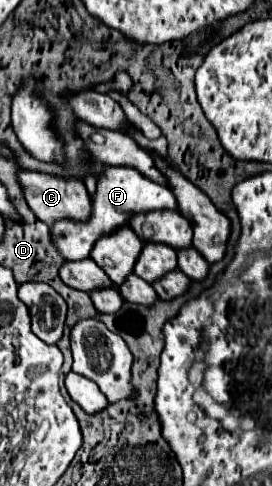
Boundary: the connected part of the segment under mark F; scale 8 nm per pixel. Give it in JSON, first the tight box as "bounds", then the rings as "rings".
{"bounds":[50,165,176,261],"rings":[[[102,165],[102,171],[98,175],[98,185],[92,201],[92,213],[86,221],[74,221],[74,219],[58,219],[50,227],[50,239],[58,253],[62,257],[74,261],[90,257],[90,245],[102,237],[102,233],[110,233],[110,229],[116,229],[118,225],[126,225],[134,213],[142,211],[154,211],[154,209],[176,209],[176,199],[172,191],[160,183],[154,183],[152,179],[144,177],[140,171],[130,167],[112,167]]]}

